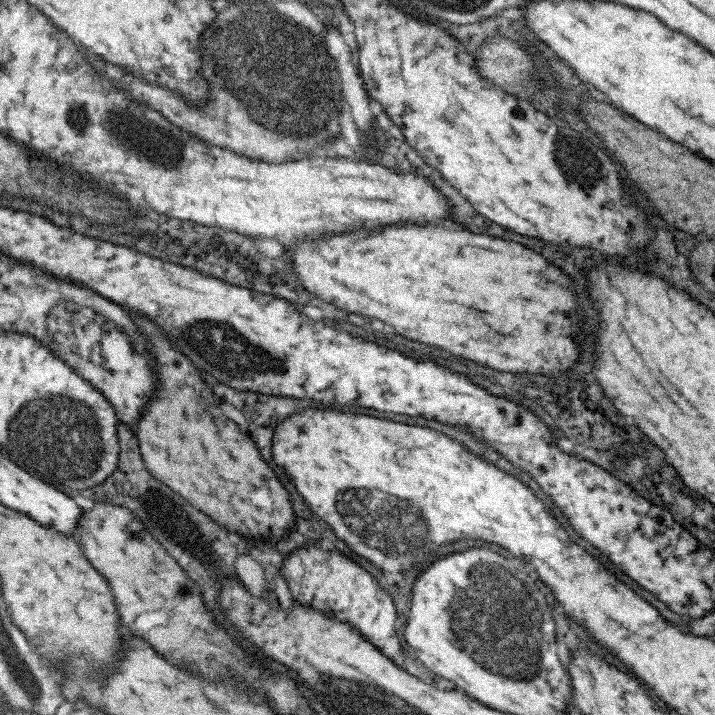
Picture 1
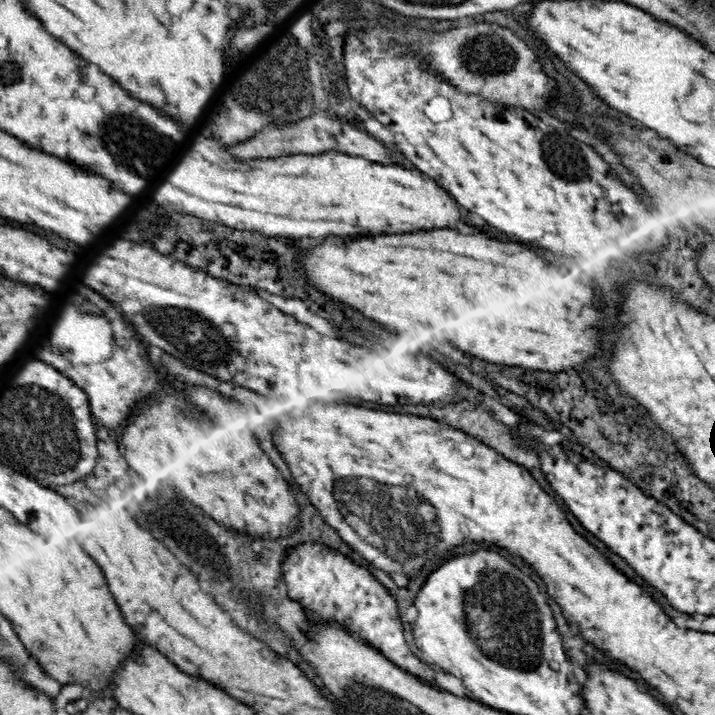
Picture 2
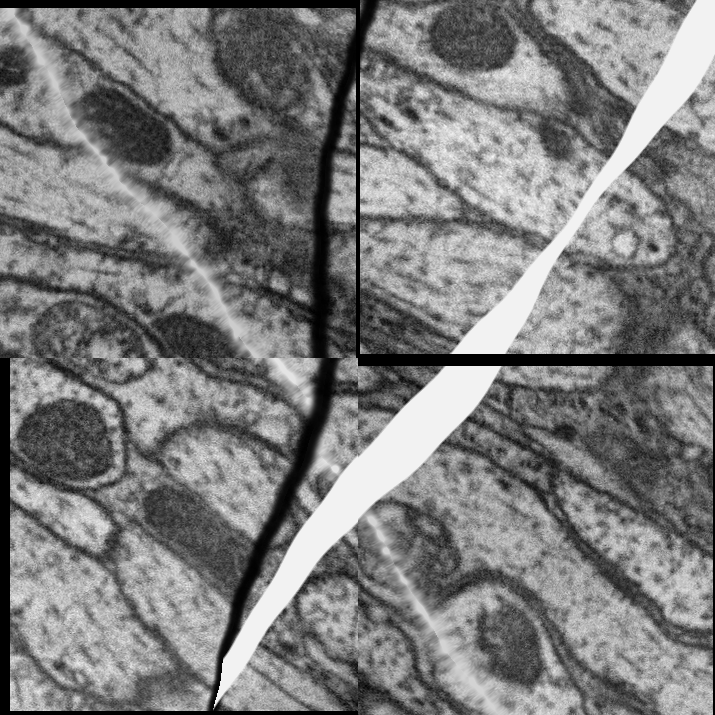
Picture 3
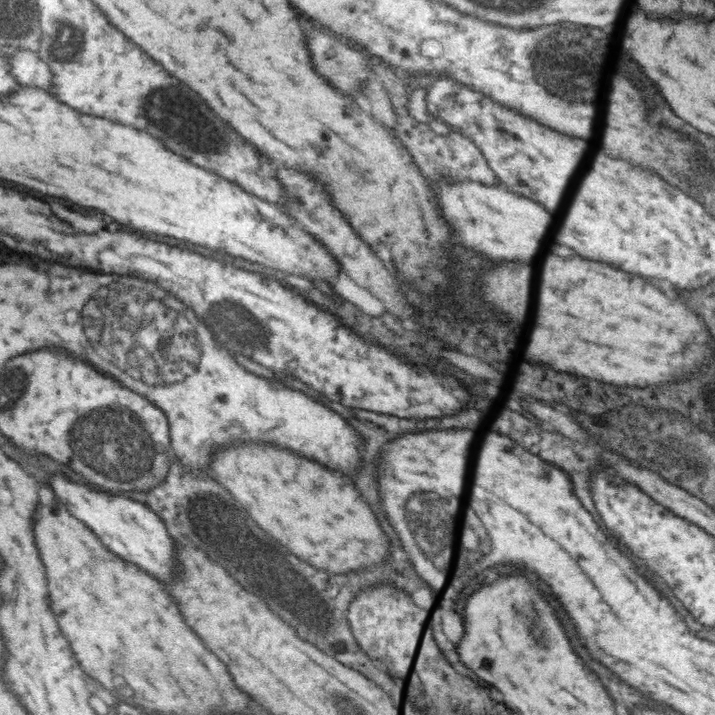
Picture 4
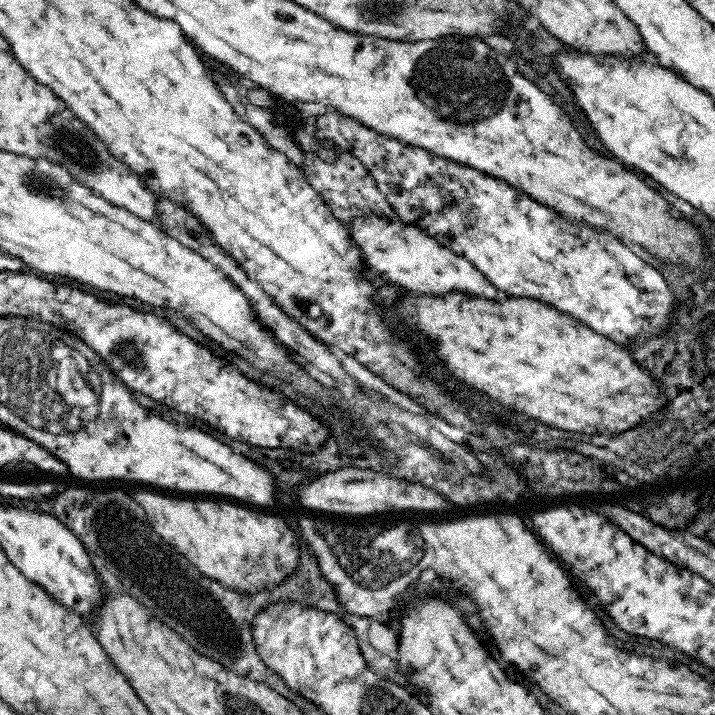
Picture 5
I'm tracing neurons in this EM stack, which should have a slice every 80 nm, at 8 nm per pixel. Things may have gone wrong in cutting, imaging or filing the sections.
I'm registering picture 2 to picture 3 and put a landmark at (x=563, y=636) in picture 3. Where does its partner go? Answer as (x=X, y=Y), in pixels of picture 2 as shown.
(x=561, y=618)

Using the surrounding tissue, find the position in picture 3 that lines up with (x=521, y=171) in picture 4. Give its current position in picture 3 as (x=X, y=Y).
(x=413, y=140)

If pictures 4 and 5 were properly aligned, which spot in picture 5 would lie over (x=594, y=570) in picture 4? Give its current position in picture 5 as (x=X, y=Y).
(x=524, y=571)

